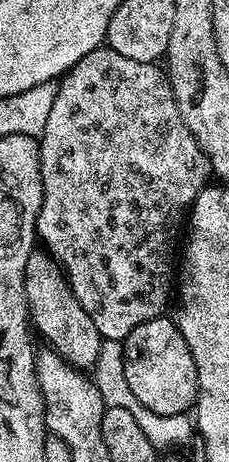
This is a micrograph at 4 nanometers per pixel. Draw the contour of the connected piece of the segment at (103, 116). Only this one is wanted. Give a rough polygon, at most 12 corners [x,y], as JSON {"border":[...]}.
{"border":[[156,64],[58,80],[35,233],[104,339],[212,178]]}

